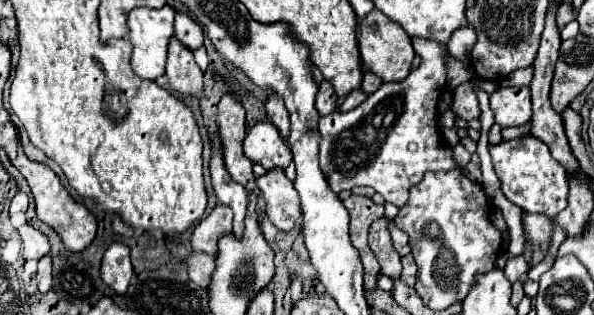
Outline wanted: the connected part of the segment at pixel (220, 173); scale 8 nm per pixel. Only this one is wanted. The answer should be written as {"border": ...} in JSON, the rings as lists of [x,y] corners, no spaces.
{"border":[[[218,145],[218,153],[212,155],[210,173],[212,173],[212,187],[216,191],[218,201],[228,205],[234,211],[234,237],[244,239],[244,219],[248,213],[248,191],[240,183],[232,181],[232,177],[228,175],[224,161],[222,161],[220,145]]]}

